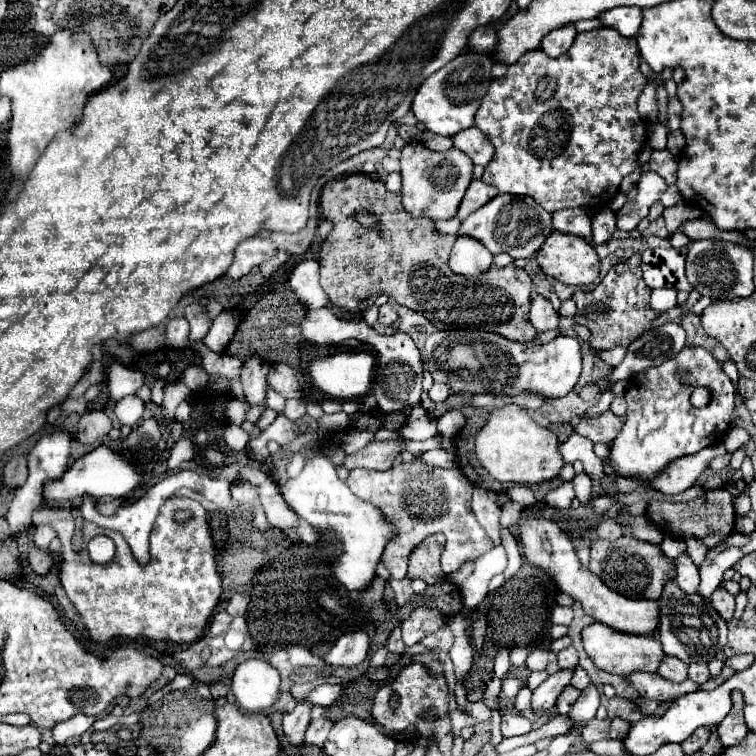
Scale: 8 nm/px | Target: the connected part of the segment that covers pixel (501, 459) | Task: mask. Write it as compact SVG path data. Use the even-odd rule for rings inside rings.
M515 404L491 410L485 426L475 436L475 454L481 466L495 480L507 484L537 484L555 478L563 466L557 446L557 436L535 424L527 410Z

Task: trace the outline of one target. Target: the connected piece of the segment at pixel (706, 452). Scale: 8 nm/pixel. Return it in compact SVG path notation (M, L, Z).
M715 444L715 446L703 448L703 450L695 452L695 454L681 456L675 462L671 462L671 466L651 482L651 488L661 490L663 494L677 496L677 494L685 492L687 488L703 482L707 472L709 472L711 460L715 456L721 456L721 454L727 454L725 446Z

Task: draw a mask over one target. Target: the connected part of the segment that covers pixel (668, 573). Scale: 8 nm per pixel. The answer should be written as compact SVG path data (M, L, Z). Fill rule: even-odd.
M623 538L623 542L595 540L591 546L589 570L597 574L603 584L627 598L657 600L663 590L663 580L675 576L675 564L663 556L661 548L635 538Z

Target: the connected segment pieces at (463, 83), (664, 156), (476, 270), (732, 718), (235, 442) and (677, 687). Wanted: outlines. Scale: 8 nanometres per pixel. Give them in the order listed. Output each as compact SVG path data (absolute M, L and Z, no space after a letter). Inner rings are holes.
M463 52L455 60L451 60L447 66L439 68L431 78L427 78L415 98L413 98L413 114L419 122L425 124L429 132L441 134L441 136L453 136L465 128L473 126L473 116L481 104L481 98L491 86L491 68L495 66L495 58L487 54L477 52Z
M653 150L649 164L651 164L651 170L661 174L669 186L675 184L677 168L679 168L679 158L677 156L673 156L669 150L661 150L661 152Z
M457 236L457 242L451 250L449 266L457 274L479 276L493 264L493 254L483 246L483 242L475 238Z
M733 692L733 708L727 714L727 718L717 726L717 734L719 734L719 742L727 748L727 746L735 746L739 744L745 734L747 734L747 726L743 720L743 700L739 692Z
M229 424L223 428L223 440L233 452L241 452L249 442L249 434L243 432L239 426Z
M631 672L627 676L627 682L639 692L639 698L643 698L643 700L651 698L651 700L659 700L659 702L675 700L683 694L699 690L699 686L695 682L691 682L689 678L681 684L675 684L653 672L651 674L649 672Z

